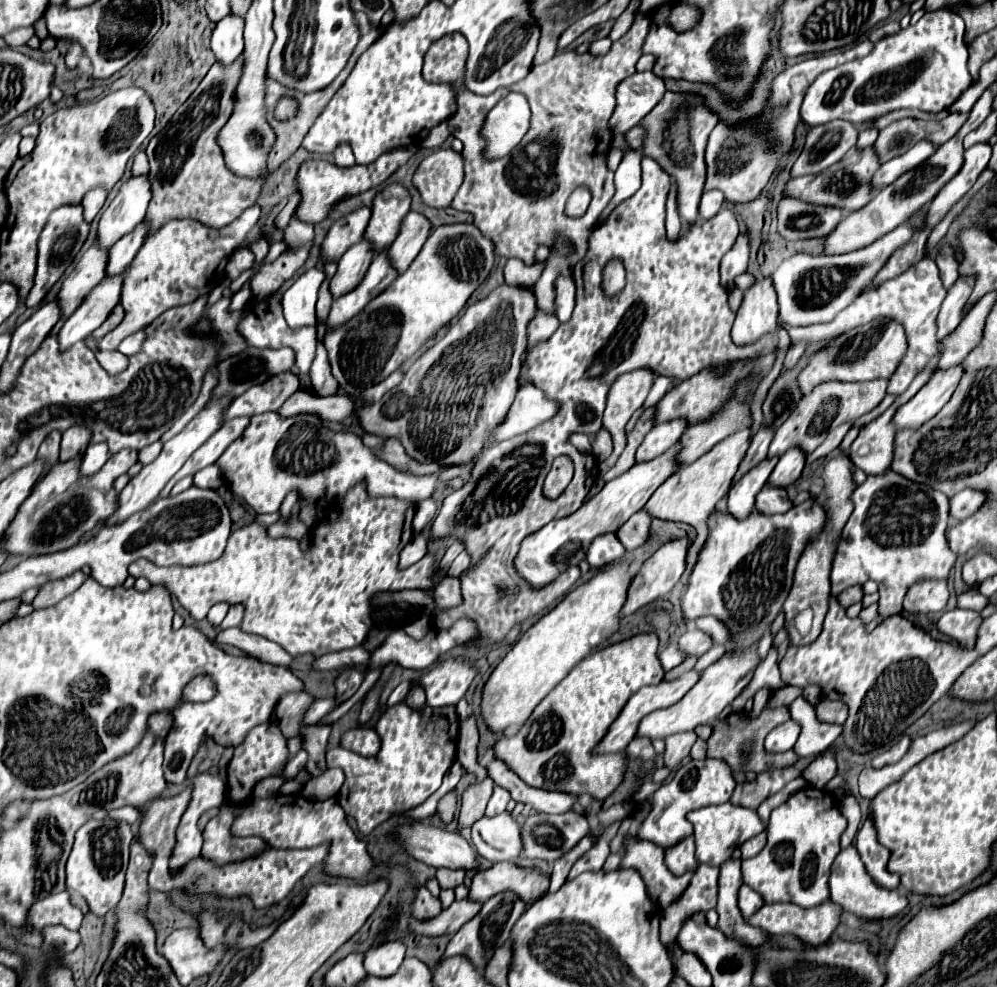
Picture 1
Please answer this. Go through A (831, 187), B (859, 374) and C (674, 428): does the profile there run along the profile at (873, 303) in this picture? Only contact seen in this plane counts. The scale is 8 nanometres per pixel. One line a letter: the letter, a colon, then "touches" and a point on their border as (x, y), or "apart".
A: apart
B: touches (885, 318)
C: apart

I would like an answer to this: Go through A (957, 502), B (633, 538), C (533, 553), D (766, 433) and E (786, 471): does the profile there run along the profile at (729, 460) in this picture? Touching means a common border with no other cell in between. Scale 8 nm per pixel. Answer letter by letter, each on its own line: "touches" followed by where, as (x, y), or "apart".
A: apart
B: touches (647, 513)
C: touches (659, 486)
D: touches (741, 460)
E: apart

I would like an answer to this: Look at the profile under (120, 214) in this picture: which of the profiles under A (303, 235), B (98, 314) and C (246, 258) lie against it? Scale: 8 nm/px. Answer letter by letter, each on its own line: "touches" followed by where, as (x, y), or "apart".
A: apart
B: apart
C: apart

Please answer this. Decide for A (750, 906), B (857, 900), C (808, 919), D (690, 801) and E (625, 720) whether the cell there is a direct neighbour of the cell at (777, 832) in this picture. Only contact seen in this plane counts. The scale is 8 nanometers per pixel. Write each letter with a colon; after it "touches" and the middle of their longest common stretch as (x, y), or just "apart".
A: touches (755, 891)
B: touches (830, 874)
C: touches (796, 904)
D: apart
E: apart

